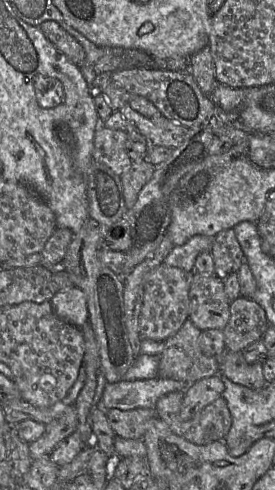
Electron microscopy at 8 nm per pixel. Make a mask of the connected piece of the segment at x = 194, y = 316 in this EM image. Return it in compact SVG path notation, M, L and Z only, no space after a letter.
M194 273L189 290L189 319L201 331L223 331L230 318L230 300L223 280L214 275Z

